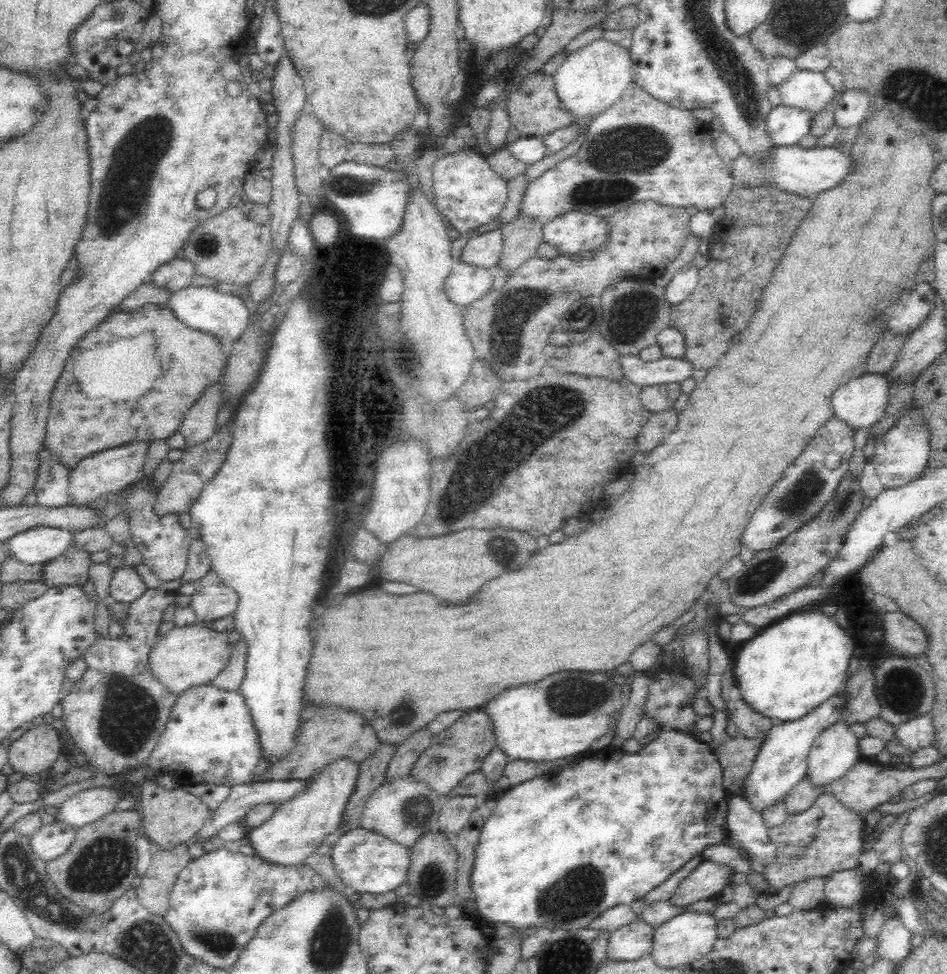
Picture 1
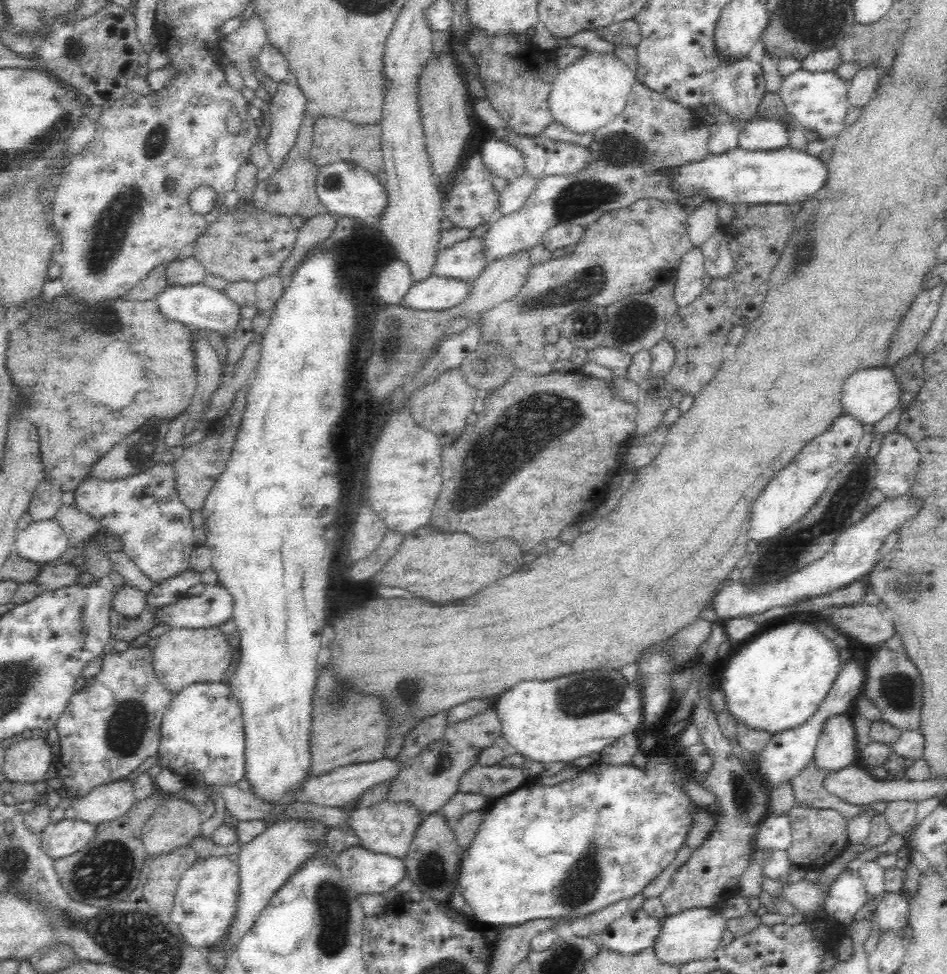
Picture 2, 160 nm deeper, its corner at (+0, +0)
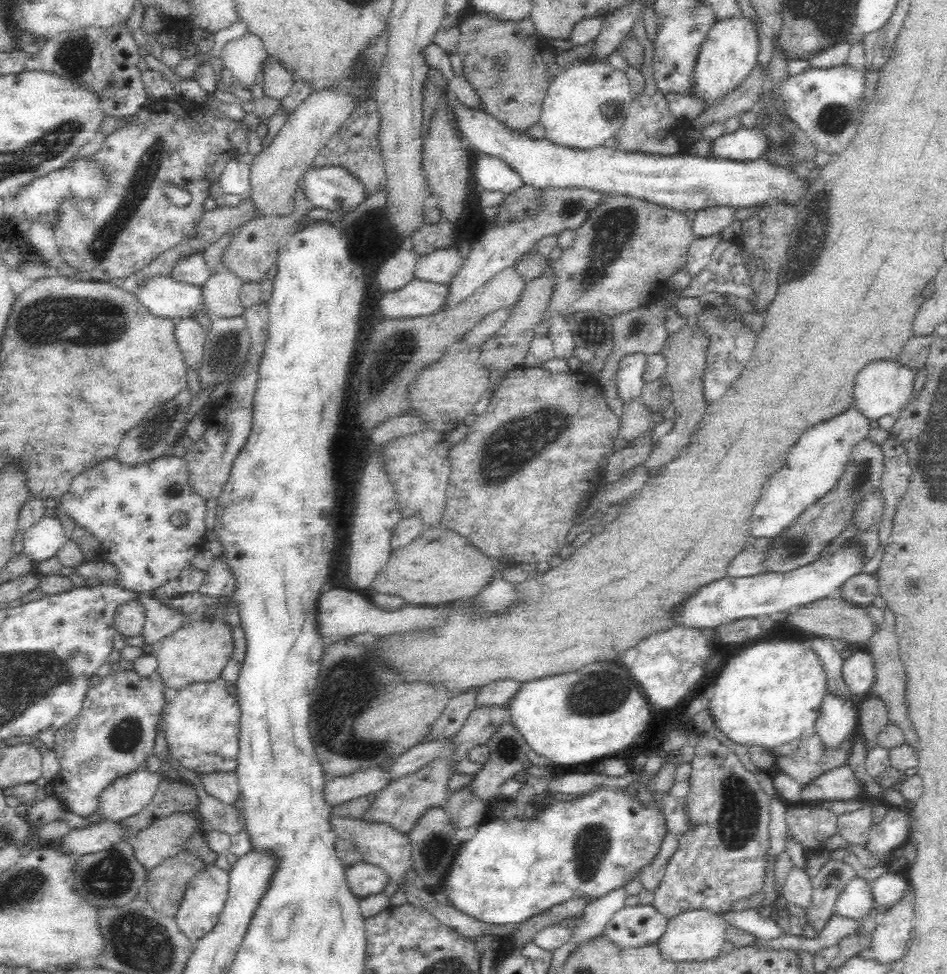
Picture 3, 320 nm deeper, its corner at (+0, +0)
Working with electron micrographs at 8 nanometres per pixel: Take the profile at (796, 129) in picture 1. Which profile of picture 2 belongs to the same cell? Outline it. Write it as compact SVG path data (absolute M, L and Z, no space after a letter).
M756 117L740 129L738 146L750 150L776 150L790 140L788 120L780 118Z

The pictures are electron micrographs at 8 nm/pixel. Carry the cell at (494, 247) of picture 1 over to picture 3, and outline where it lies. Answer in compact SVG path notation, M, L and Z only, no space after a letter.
M454 245L418 256L415 278L438 283L452 282L465 264L464 256L457 249Z

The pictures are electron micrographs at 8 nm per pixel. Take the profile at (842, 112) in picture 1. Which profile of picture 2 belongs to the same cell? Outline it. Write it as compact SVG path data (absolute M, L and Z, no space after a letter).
M862 68L847 82L846 100L849 108L864 108L876 94L880 74L875 68Z

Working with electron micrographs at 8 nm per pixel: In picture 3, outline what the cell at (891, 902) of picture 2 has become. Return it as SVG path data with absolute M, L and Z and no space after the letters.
M888 871L876 878L871 884L874 906L882 906L886 910L904 900L904 894L909 890L909 882L896 871Z

